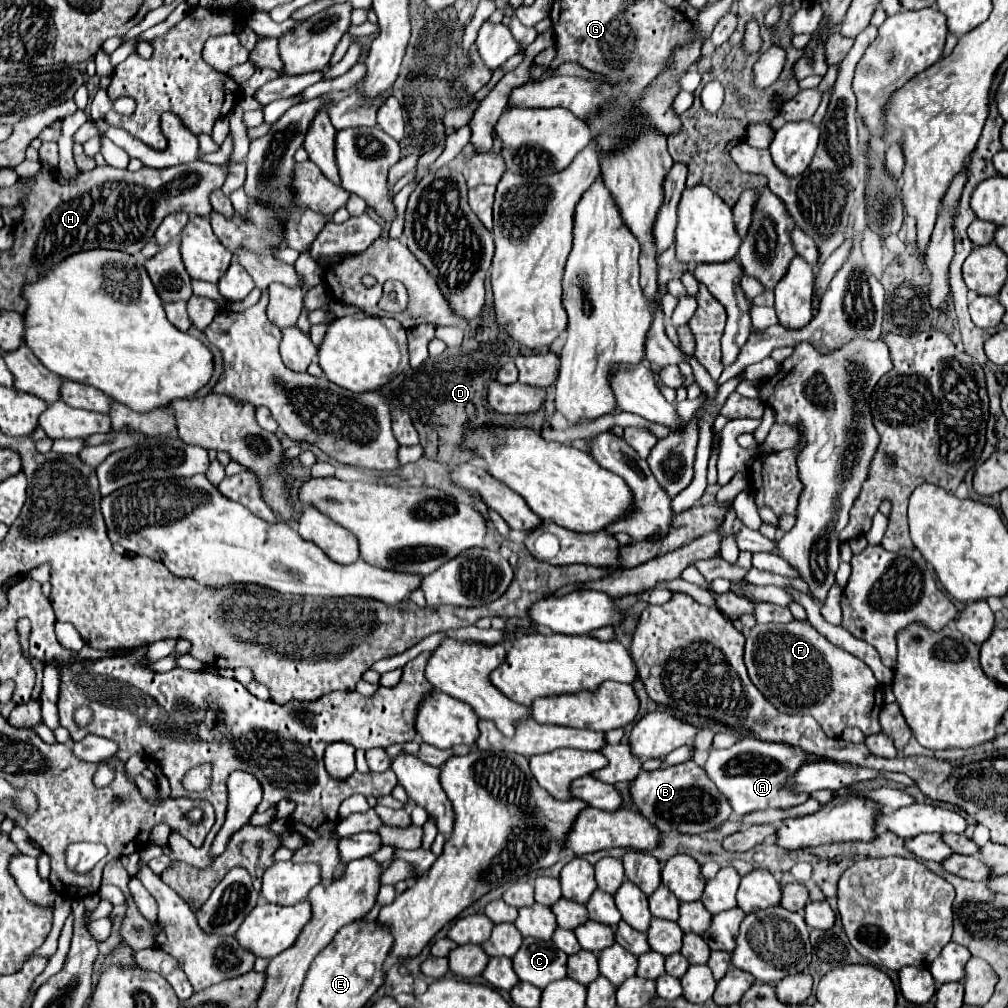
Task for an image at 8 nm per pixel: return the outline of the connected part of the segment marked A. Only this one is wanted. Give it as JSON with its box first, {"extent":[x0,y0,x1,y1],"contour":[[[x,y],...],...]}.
{"extent":[705,737,821,816],"contour":[[[750,737],[739,740],[727,750],[711,750],[709,760],[705,762],[705,770],[709,778],[721,788],[725,798],[731,802],[731,808],[735,814],[745,816],[755,810],[767,810],[767,808],[791,808],[797,804],[803,804],[809,794],[807,792],[791,792],[787,790],[787,780],[809,762],[817,762],[821,756],[813,756],[799,746],[780,742],[768,742],[759,738]]]}

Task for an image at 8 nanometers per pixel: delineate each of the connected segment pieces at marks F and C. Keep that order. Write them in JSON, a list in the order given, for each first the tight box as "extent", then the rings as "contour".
[{"extent":[745,620,883,738],"contour":[[[793,620],[789,624],[757,624],[747,632],[745,664],[751,682],[779,712],[813,716],[829,738],[839,738],[841,732],[849,726],[861,728],[865,736],[873,736],[881,732],[879,712],[883,708],[883,694],[877,678],[873,676],[873,672],[865,662],[833,646],[809,622]]]},{"extent":[511,936,567,988],"contour":[[[529,936],[511,960],[519,980],[531,982],[537,988],[545,988],[549,982],[567,976],[567,954],[551,940]]]}]

